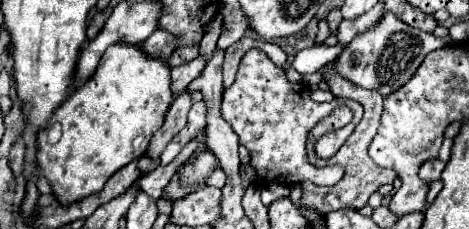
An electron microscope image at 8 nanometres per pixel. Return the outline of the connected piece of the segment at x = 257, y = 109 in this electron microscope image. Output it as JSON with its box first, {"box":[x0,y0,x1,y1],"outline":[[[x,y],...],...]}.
{"box":[222,50,362,188],"outline":[[[250,50],[238,68],[236,82],[224,90],[222,118],[240,136],[240,144],[244,144],[250,152],[250,166],[256,170],[256,188],[262,188],[264,182],[292,186],[304,180],[312,180],[318,186],[332,186],[344,176],[344,170],[332,166],[316,168],[308,164],[306,136],[318,120],[328,116],[338,106],[352,108],[354,118],[342,130],[326,134],[326,138],[332,138],[332,154],[346,142],[350,132],[362,120],[362,106],[356,100],[342,98],[318,104],[310,100],[310,88],[306,84],[288,82],[284,68],[278,68],[262,50]]]}

